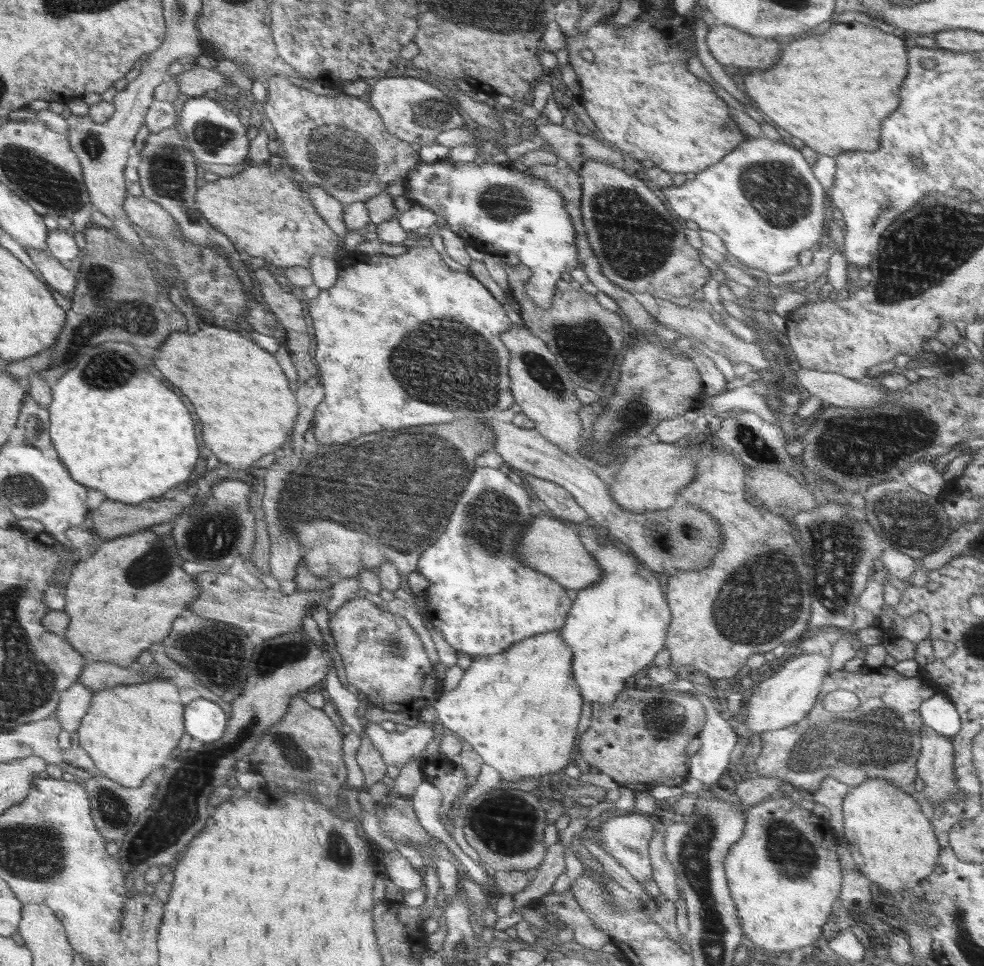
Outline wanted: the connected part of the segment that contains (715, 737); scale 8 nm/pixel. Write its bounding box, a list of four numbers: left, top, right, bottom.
[689,698,738,789]

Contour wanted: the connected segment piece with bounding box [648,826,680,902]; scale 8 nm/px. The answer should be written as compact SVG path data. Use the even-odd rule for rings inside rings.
M654 826L651 842L648 845L648 857L653 869L653 879L656 881L661 892L661 899L673 900L676 902L678 896L677 880L672 864L666 858L664 832L658 826Z

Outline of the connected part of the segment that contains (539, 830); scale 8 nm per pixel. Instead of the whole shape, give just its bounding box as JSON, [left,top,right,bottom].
[463,788,557,873]

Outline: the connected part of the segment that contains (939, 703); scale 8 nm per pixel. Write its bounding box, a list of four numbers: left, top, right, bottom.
[918,694,962,738]

